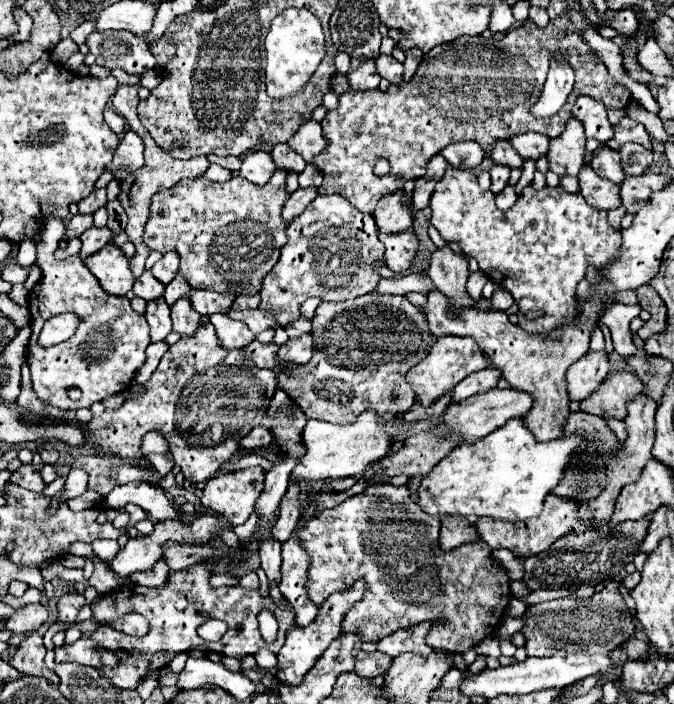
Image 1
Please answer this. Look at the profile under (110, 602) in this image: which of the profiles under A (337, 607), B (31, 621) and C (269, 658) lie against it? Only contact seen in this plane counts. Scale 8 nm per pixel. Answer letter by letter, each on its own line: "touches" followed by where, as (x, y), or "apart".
A: touches (285, 639)
B: apart
C: touches (266, 647)

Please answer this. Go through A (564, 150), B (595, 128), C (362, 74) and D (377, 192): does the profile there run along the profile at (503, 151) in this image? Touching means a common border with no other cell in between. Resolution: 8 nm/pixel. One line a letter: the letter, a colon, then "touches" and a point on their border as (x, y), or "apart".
A: apart
B: apart
C: apart
D: touches (497, 140)

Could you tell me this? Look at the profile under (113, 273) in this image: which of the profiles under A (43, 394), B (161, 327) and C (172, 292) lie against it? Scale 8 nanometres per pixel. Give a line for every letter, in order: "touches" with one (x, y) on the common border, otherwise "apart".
A: touches (98, 281)
B: apart
C: apart

